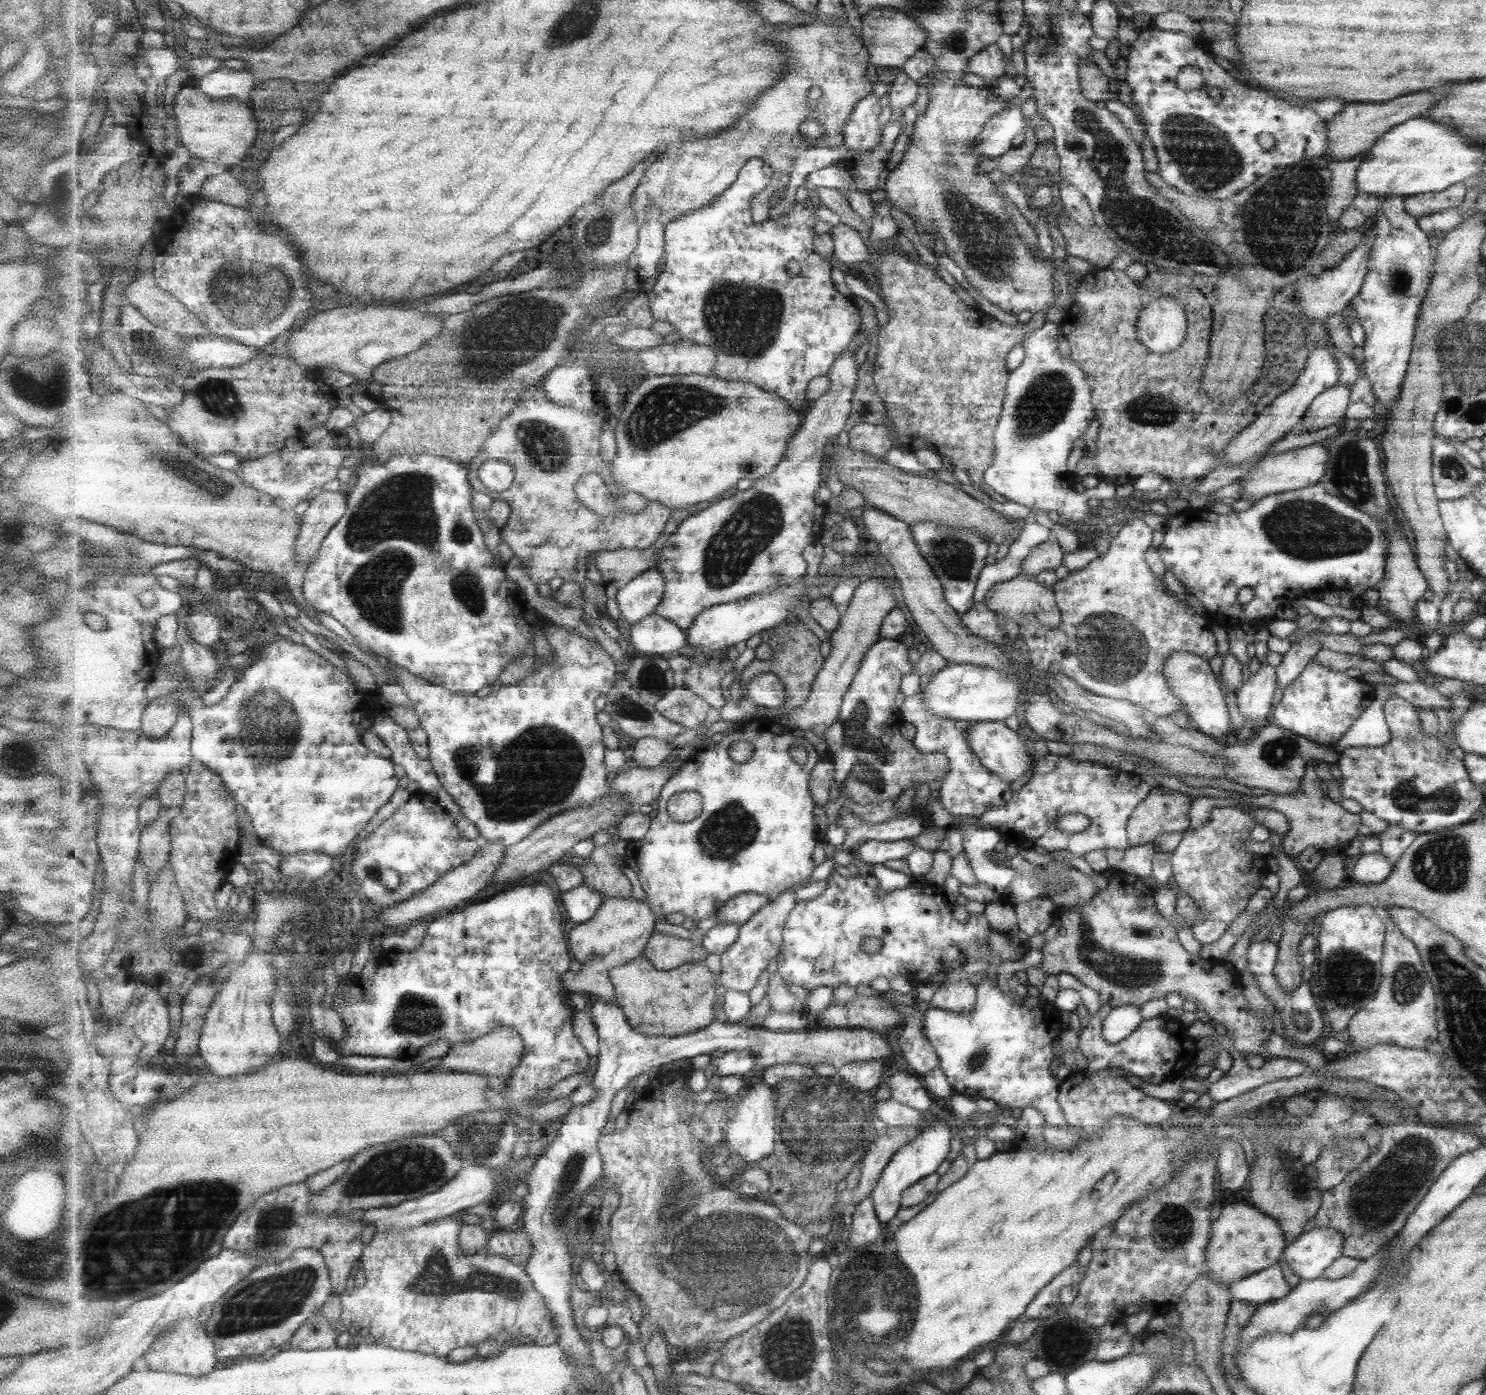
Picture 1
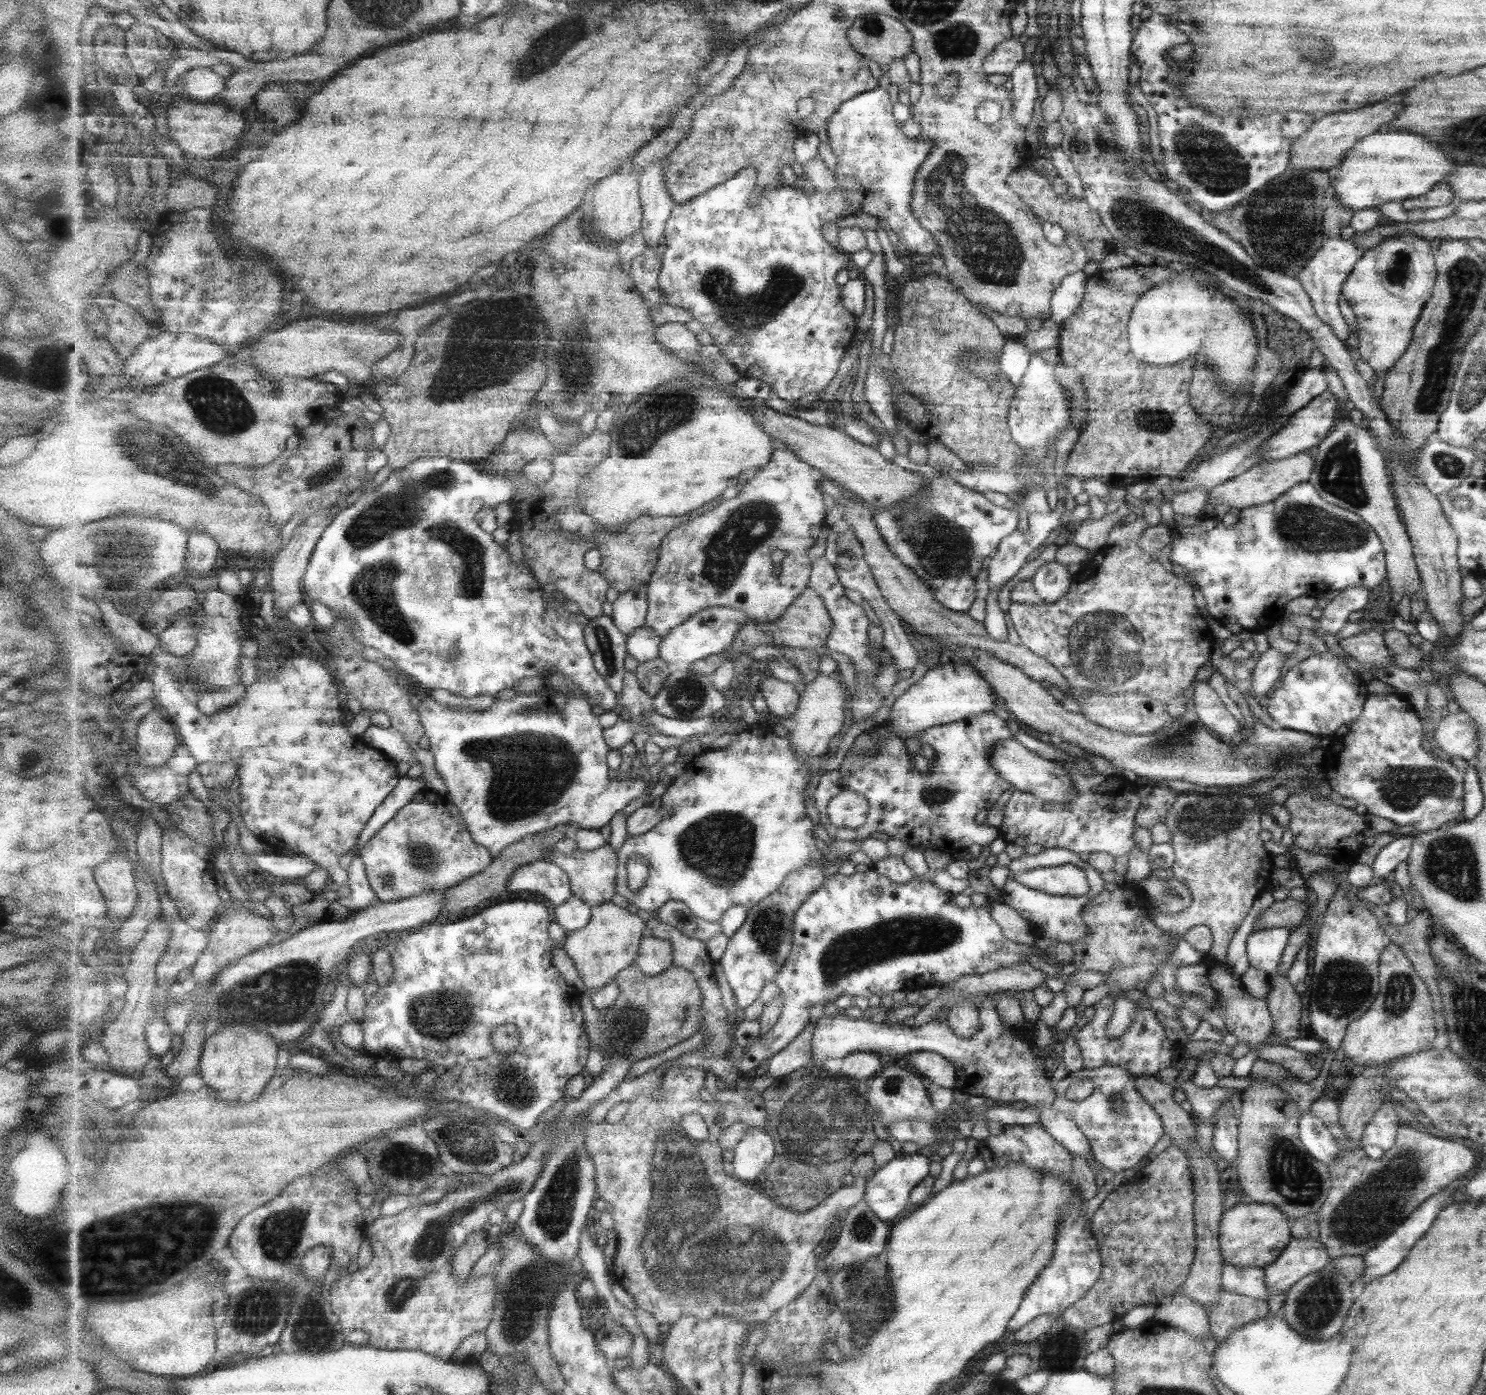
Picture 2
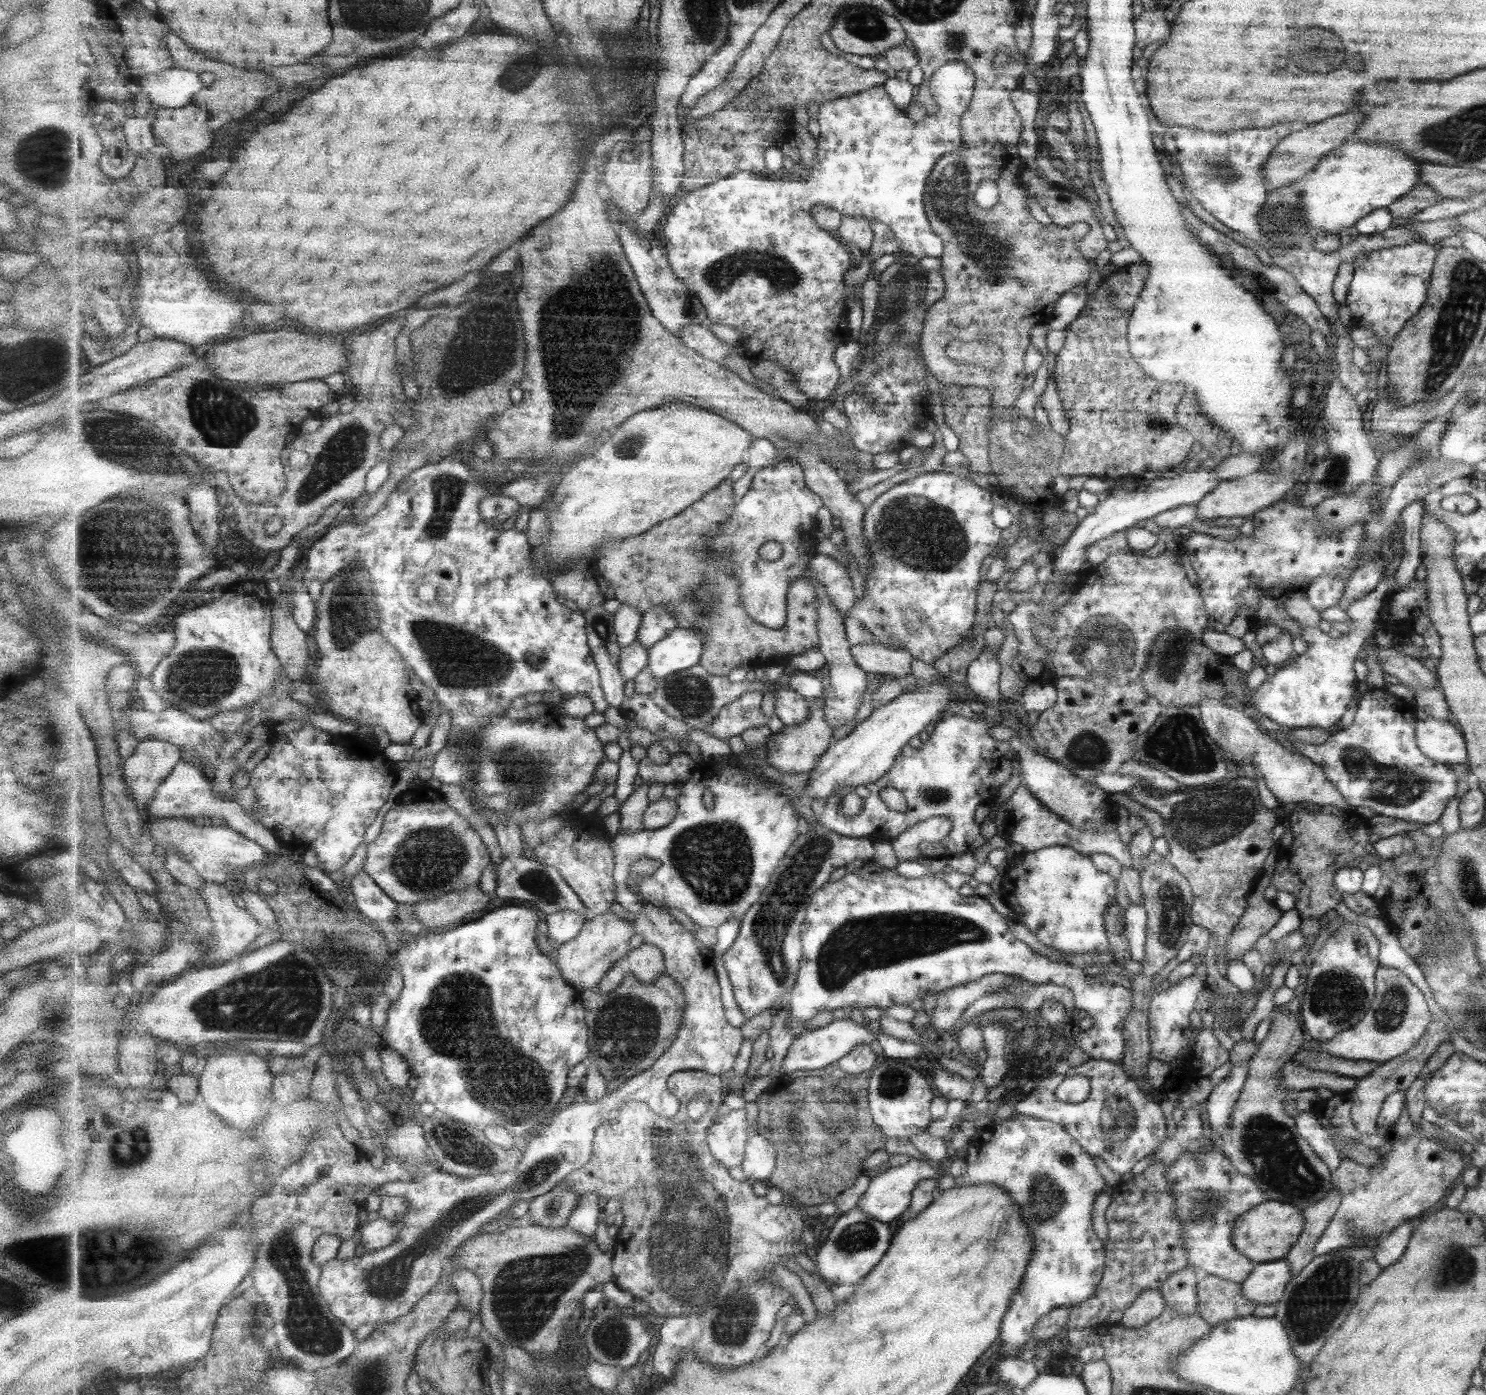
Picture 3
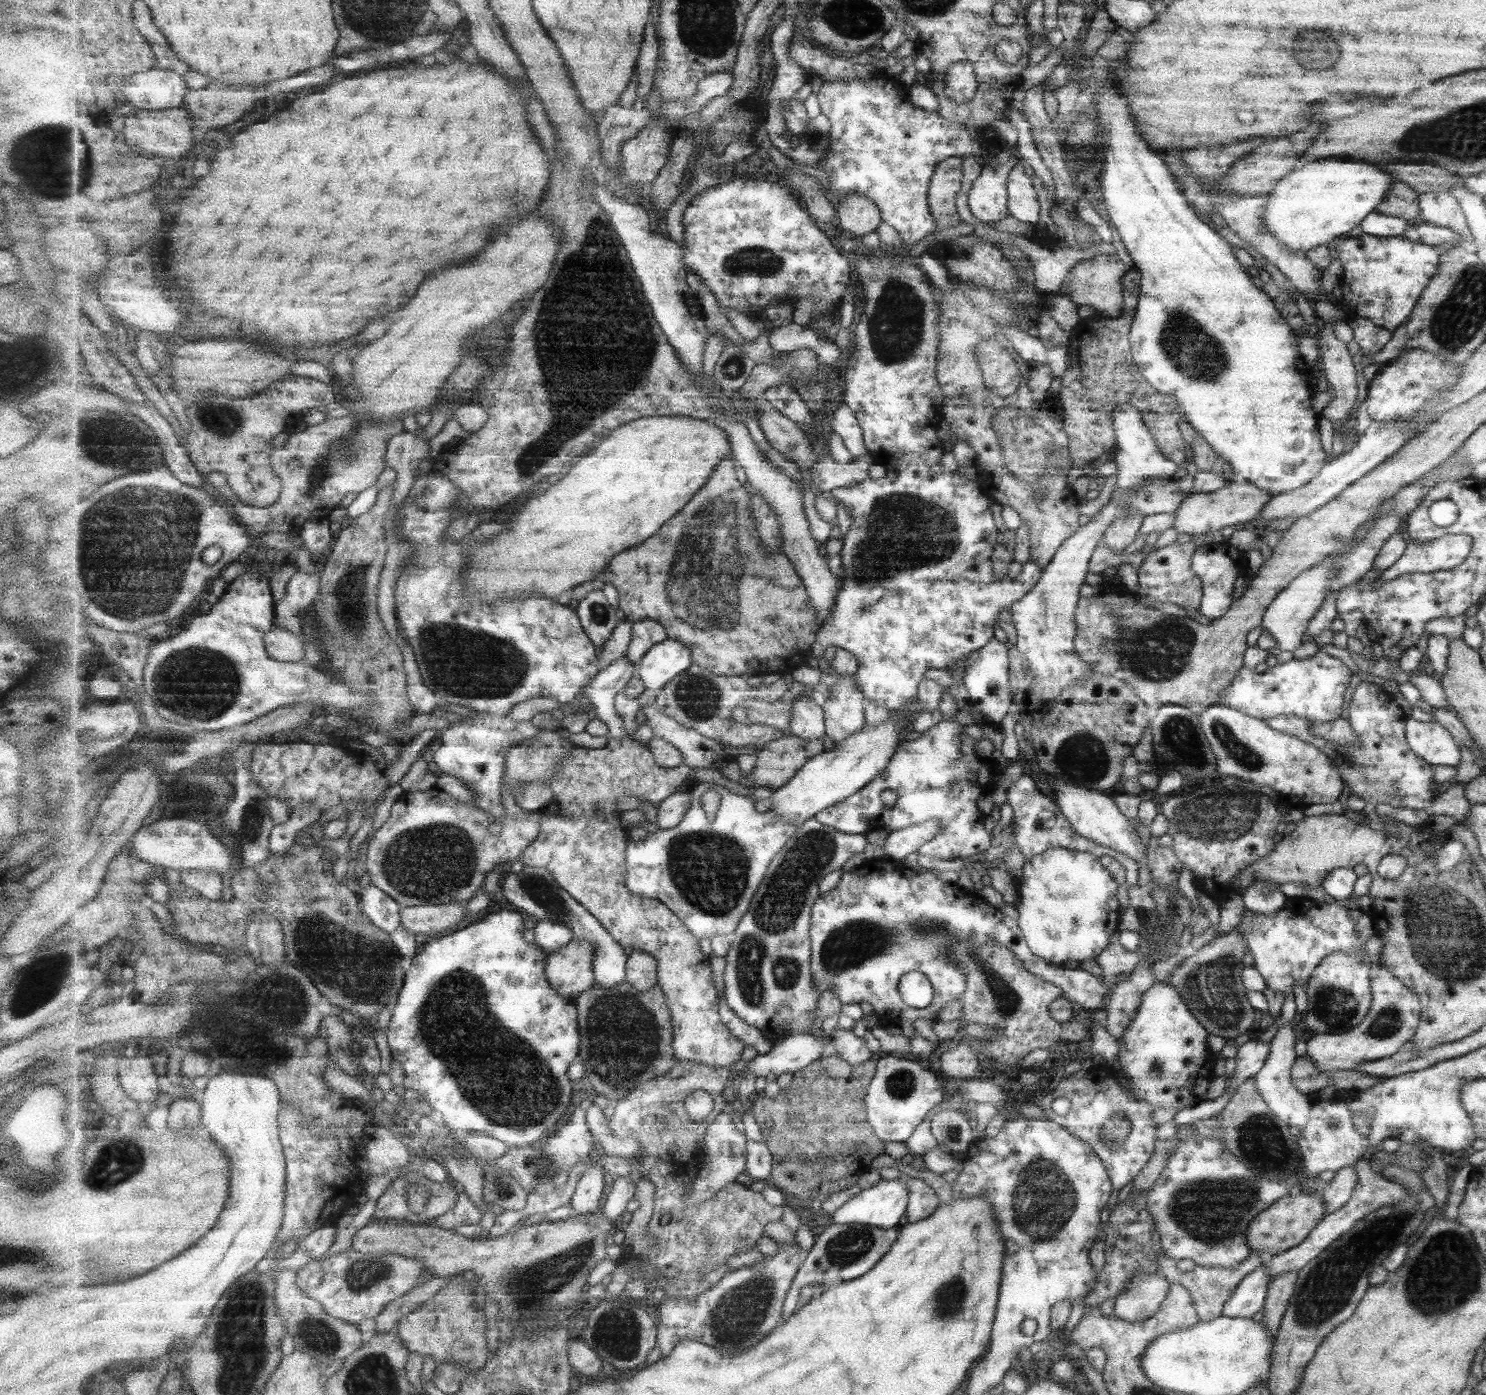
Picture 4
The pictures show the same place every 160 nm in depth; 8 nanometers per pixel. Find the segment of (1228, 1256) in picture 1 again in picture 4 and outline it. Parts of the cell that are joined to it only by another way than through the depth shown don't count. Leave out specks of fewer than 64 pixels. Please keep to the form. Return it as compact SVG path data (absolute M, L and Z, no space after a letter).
M1315 1193L1283 1196L1253 1218L1244 1232L1245 1243L1251 1249L1251 1253L1257 1255L1259 1261L1265 1264L1271 1257L1299 1245L1323 1216L1325 1216L1325 1205L1321 1196L1315 1197Z

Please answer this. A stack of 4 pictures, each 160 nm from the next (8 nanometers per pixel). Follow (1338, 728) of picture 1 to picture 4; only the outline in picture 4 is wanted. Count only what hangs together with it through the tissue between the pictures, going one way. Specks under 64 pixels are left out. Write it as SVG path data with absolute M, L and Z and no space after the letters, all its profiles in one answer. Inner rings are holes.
M1445 534L1421 544L1412 540L1406 544L1402 555L1380 574L1378 580L1387 582L1400 574L1425 574L1453 568L1467 556L1470 546L1467 535ZM1321 650L1309 658L1293 658L1281 664L1277 663L1261 673L1242 666L1215 704L1265 722L1275 716L1290 715L1305 719L1309 723L1329 723L1341 716L1343 692L1351 675L1339 659Z

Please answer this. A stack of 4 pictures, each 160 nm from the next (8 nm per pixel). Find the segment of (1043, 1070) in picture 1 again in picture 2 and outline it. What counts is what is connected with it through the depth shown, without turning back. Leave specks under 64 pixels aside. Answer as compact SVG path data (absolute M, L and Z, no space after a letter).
M994 997L976 1001L978 1009L978 1029L970 1036L957 1036L957 1033L944 1019L934 1020L920 1027L910 1027L902 1023L889 1024L868 1021L853 1011L836 1017L823 1016L816 1021L812 1042L815 1066L823 1066L831 1058L844 1059L857 1053L876 1053L882 1057L903 1055L907 1052L931 1051L942 1054L957 1069L956 1090L969 1096L983 1096L997 1100L996 1105L1034 1106L1038 1110L1037 1122L1043 1130L1070 1154L1086 1160L1089 1164L1094 1158L1090 1153L1088 1140L1062 1112L1052 1107L1055 1091L1052 1081L1043 1071L1043 1058L1031 1053L1034 1045L1032 1036L1020 1033L1019 1028L1005 1027L1000 1021L997 1002Z

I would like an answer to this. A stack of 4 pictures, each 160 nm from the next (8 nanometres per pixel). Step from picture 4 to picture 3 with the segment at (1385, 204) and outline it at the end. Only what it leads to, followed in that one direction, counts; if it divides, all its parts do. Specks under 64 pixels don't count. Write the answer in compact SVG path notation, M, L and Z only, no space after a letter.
M1418 182L1407 194L1391 202L1386 208L1393 218L1408 220L1423 208L1437 203L1439 199L1429 185Z

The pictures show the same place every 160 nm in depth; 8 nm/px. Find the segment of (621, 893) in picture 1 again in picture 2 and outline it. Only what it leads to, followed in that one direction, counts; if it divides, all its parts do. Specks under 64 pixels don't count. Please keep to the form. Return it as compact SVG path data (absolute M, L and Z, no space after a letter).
M605 844L590 852L577 849L570 855L560 854L557 850L551 849L551 854L547 856L547 860L558 864L570 876L574 894L592 907L611 903L611 898L618 893L617 877L620 871L618 858L619 855L611 848L611 844Z

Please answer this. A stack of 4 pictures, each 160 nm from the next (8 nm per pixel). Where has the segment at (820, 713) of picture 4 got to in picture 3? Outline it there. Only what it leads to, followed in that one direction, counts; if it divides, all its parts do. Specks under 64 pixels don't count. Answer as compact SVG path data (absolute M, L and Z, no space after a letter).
M786 683L774 690L775 714L786 727L805 724L811 716L812 705L801 693L795 692Z

